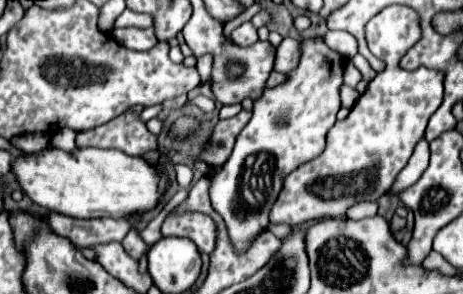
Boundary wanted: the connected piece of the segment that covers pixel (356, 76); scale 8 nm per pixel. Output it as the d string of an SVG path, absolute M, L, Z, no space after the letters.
M348 61L348 63L346 63L346 73L344 73L344 85L348 85L348 87L354 89L361 79L362 75L358 69L356 69L354 63Z

